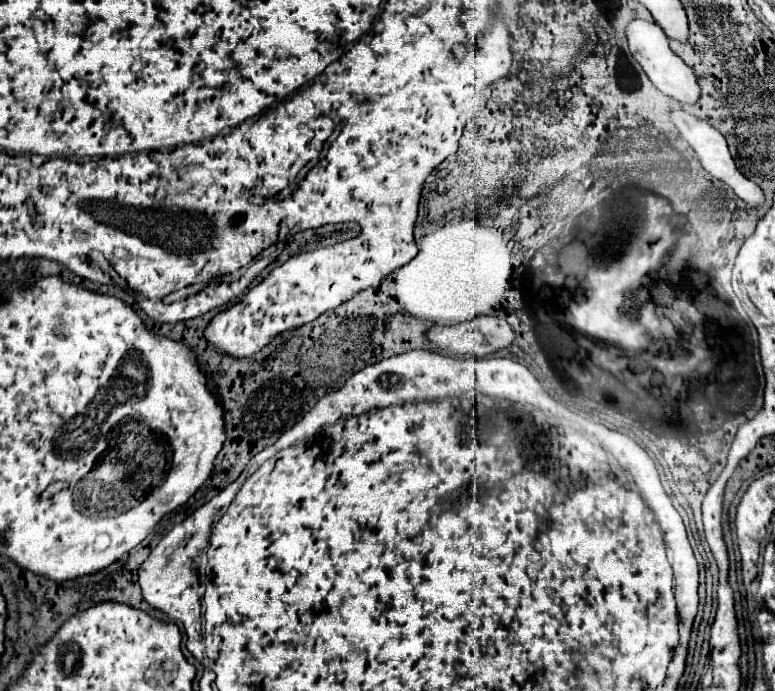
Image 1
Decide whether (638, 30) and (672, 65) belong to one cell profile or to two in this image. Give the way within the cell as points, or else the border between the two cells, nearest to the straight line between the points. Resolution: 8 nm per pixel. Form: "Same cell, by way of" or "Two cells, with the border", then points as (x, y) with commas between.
Same cell, by way of (653, 49)

